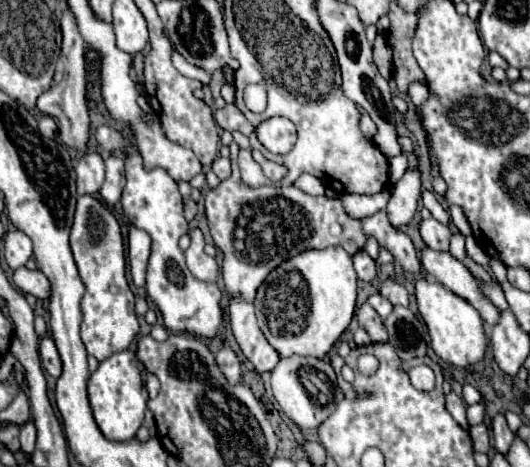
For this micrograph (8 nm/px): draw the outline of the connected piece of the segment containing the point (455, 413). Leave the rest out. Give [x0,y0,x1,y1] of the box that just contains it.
[446,393,468,427]

